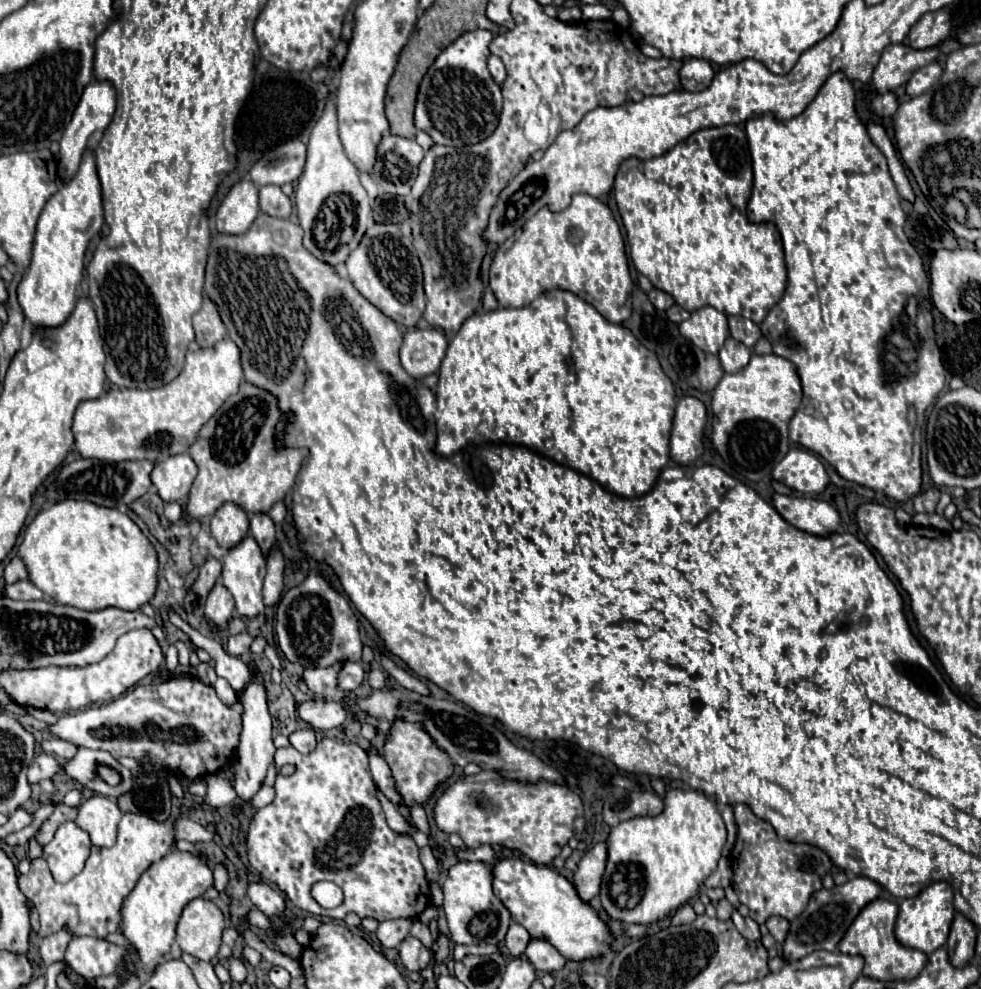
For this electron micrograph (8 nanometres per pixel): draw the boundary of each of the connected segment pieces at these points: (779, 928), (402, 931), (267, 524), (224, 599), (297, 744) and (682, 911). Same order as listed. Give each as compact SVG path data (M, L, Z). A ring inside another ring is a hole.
M772 916L766 926L768 926L768 930L772 932L772 936L776 938L776 942L784 942L786 932L788 932L788 920L784 920L784 918L780 918L780 916Z
M386 920L380 922L376 936L384 948L398 948L398 944L408 936L412 920Z
M256 512L250 514L250 532L256 538L256 542L260 544L262 552L266 554L270 550L270 546L276 542L276 532L274 532L274 522L266 512Z
M220 580L214 584L212 592L206 596L204 602L204 616L206 620L218 624L220 628L226 626L228 618L234 614L234 604L232 604L232 594L220 584Z
M302 728L290 734L290 744L300 752L300 754L310 754L316 748L316 738L314 738L314 730L310 728Z
M684 904L682 908L676 910L676 914L672 916L672 924L692 924L692 920L696 918L694 910L690 904Z

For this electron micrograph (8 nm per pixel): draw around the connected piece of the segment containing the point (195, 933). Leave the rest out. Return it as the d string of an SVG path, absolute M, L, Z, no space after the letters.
M194 898L182 910L176 942L182 952L210 962L220 950L220 938L224 930L224 916L220 908L204 898Z

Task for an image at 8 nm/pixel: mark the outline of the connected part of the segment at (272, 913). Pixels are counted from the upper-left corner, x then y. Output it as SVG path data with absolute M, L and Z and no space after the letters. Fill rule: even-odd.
M254 882L248 886L248 896L250 900L256 904L258 910L262 910L266 916L270 918L282 918L286 912L286 902L284 898L272 890L268 884L264 882Z

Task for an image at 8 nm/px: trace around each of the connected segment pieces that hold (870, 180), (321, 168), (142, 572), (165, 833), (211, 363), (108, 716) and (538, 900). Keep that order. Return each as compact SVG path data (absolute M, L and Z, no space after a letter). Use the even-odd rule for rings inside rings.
M842 72L832 74L824 86L820 88L818 96L806 106L806 110L790 120L774 122L772 114L766 114L762 118L752 118L746 122L746 136L750 144L750 156L752 156L752 168L754 168L754 188L748 202L748 220L752 224L760 222L772 222L784 244L786 254L786 266L788 266L788 286L782 296L782 300L768 312L764 322L760 324L762 336L772 344L772 352L776 356L786 358L796 366L796 372L802 382L802 402L792 416L788 424L790 440L812 450L814 454L820 454L828 464L836 468L836 472L852 482L858 482L866 488L880 490L886 496L904 502L918 494L922 484L921 468L921 437L916 437L923 429L926 409L936 400L940 390L946 384L944 378L944 366L940 358L940 348L936 344L934 336L934 320L932 320L932 302L930 302L930 280L926 276L922 258L918 256L916 248L906 238L902 226L904 226L904 210L900 204L900 196L894 188L892 176L886 166L884 154L874 146L870 140L864 124L858 120L854 110L854 88L852 82L846 80ZM914 296L914 318L906 314L906 306Z
M328 102L326 104L326 110L324 110L324 116L318 120L318 124L314 126L312 130L312 136L310 136L310 142L308 142L308 156L306 156L306 166L304 166L304 172L302 176L298 178L298 186L294 190L294 200L296 200L296 214L298 214L298 222L300 222L300 228L304 230L304 248L308 248L318 260L324 260L328 264L332 264L334 268L342 266L344 260L348 258L348 254L352 250L358 248L366 228L368 228L368 220L372 218L372 212L370 212L370 204L368 204L368 196L358 180L358 168L348 160L348 156L344 154L344 148L342 148L342 142L338 138L338 126L336 126L336 110L334 110L334 102ZM338 194L346 194L350 200L352 200L352 206L354 206L354 214L356 214L356 224L354 224L354 234L350 236L350 242L344 242L344 240L332 240L334 244L334 250L324 250L316 244L316 238L312 234L314 226L316 226L316 218L324 206L324 202L330 198L330 196L338 196Z
M62 500L42 510L26 528L18 554L24 560L34 586L54 602L70 604L80 610L104 610L108 606L138 610L142 604L150 602L156 590L158 560L148 538L120 510L104 508L88 500Z
M130 812L130 814L124 814L120 824L118 824L116 844L110 846L110 848L92 848L84 870L78 876L74 876L70 882L58 884L52 878L52 872L48 868L44 868L42 864L32 866L26 876L18 878L18 886L26 894L26 898L36 906L36 910L40 914L40 936L54 934L54 932L62 930L64 924L68 924L68 928L70 928L70 932L74 932L74 936L104 938L104 936L116 932L118 926L120 926L120 904L122 904L122 900L136 886L138 878L154 862L162 860L170 852L174 840L176 840L176 820L162 820L160 822L160 820L152 820L150 816L140 816L140 814Z
M220 340L212 348L200 348L196 352L186 354L186 366L176 380L162 388L154 390L130 390L130 388L112 388L96 400L82 402L74 416L74 438L76 450L82 458L98 458L98 460L164 460L166 456L186 452L200 434L200 428L216 414L216 410L224 404L224 400L240 390L240 382L244 378L240 364L240 348L236 348L234 340Z
M170 678L160 684L136 686L108 704L64 714L48 726L48 732L76 746L106 750L114 758L150 754L154 764L164 764L194 780L202 778L204 772L214 774L232 762L240 740L240 716L240 704L226 708L214 688L204 686L198 678Z
M518 856L504 858L492 866L492 886L512 920L528 928L532 938L548 940L564 958L586 960L606 954L610 948L608 926L598 918L590 904L582 902L576 888L550 866L536 866Z

